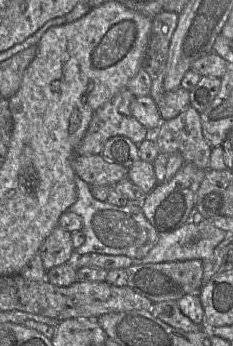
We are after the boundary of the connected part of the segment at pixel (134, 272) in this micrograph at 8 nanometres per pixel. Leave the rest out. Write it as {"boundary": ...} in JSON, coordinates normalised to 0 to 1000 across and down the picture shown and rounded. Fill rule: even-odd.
{"boundary":[[[845,749],[700,760],[575,757],[536,786],[545,827],[652,876],[764,870],[798,850],[850,847],[871,827],[871,757]]]}

